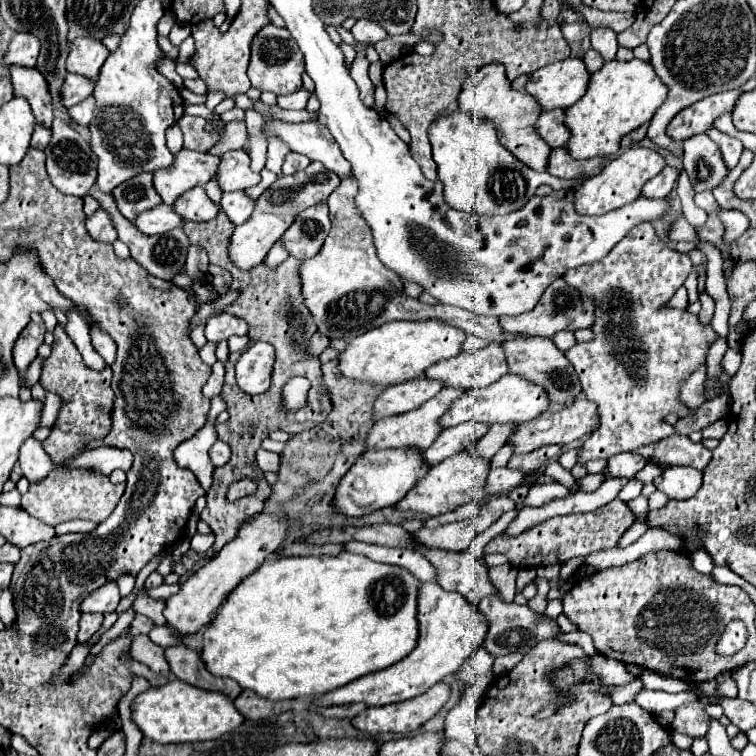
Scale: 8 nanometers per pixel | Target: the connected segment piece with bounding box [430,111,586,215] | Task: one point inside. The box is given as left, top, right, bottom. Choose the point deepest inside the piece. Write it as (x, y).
(478, 175)

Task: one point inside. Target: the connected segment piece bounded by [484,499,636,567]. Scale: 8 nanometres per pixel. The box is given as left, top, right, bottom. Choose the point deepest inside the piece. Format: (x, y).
(562, 537)

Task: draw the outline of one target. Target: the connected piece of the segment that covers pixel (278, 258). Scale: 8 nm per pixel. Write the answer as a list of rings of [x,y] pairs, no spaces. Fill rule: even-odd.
[[[276,243],[276,245],[272,245],[272,249],[270,249],[270,253],[266,255],[264,263],[268,265],[268,269],[276,269],[286,257],[288,257],[288,255],[284,253],[284,249],[280,249],[280,243]]]

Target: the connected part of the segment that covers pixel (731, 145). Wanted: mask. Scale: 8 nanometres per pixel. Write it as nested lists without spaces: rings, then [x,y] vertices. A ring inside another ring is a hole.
[[[710,127],[710,129],[706,131],[706,135],[722,149],[722,159],[724,159],[726,167],[728,167],[728,169],[734,169],[736,163],[738,163],[738,159],[740,159],[740,153],[742,153],[744,145],[742,145],[738,139],[730,137],[730,135],[726,135],[726,133],[720,133],[720,131],[714,129],[714,127]]]

